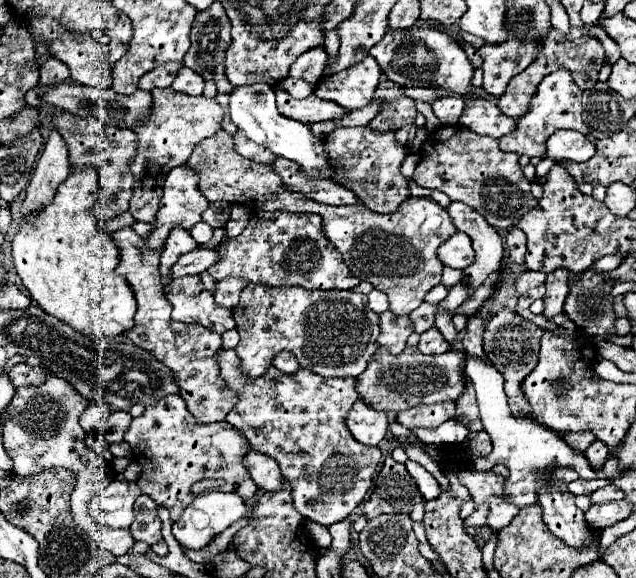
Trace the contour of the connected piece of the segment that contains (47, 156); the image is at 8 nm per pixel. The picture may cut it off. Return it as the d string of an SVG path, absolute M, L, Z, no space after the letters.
M53 128L45 140L45 148L35 168L35 176L27 186L27 196L23 200L21 212L37 212L53 198L57 186L69 176L69 152L63 136Z

